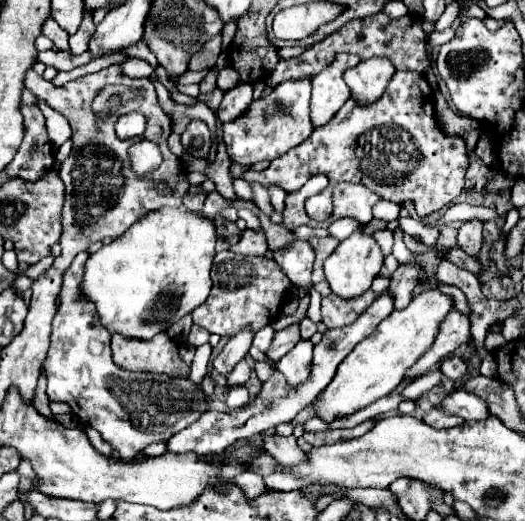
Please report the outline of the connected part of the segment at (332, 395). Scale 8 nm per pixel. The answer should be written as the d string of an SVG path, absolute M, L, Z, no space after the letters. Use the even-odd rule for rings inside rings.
M428 284L418 296L410 300L406 308L394 310L366 340L358 342L354 350L342 360L334 380L318 398L316 414L326 422L332 422L334 418L348 416L376 402L378 398L388 396L404 380L408 368L412 368L418 358L426 350L430 350L430 344L434 344L434 336L438 334L438 326L452 308L454 298L444 294L436 284Z

